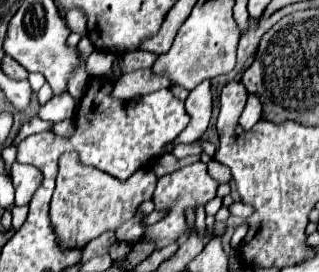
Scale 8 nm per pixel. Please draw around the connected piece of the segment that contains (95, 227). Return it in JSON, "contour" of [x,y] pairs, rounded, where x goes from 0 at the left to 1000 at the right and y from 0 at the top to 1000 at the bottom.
{"contour":[[[204,559],[185,581],[179,691],[160,735],[160,816],[172,831],[185,890],[197,904],[266,904],[323,853],[367,846],[429,779],[442,743],[480,728],[486,684],[492,647],[473,618],[429,625],[398,669],[373,669],[298,610],[254,603],[241,559]]]}

